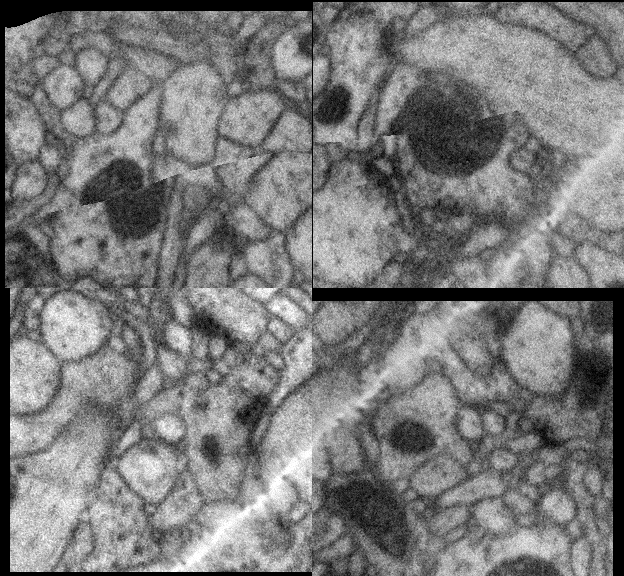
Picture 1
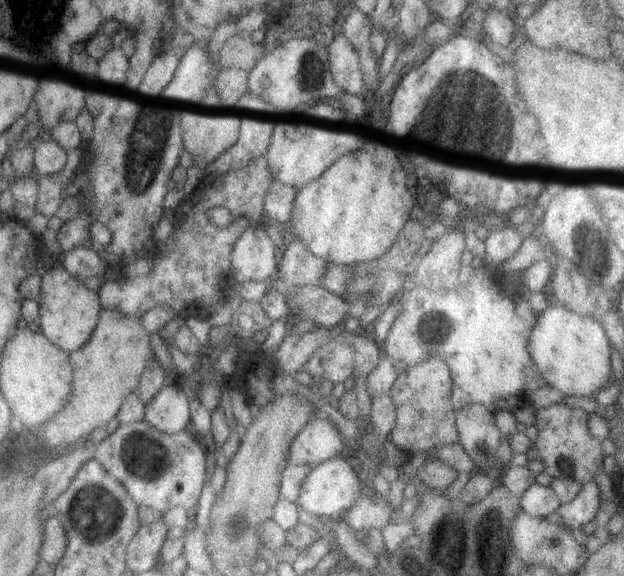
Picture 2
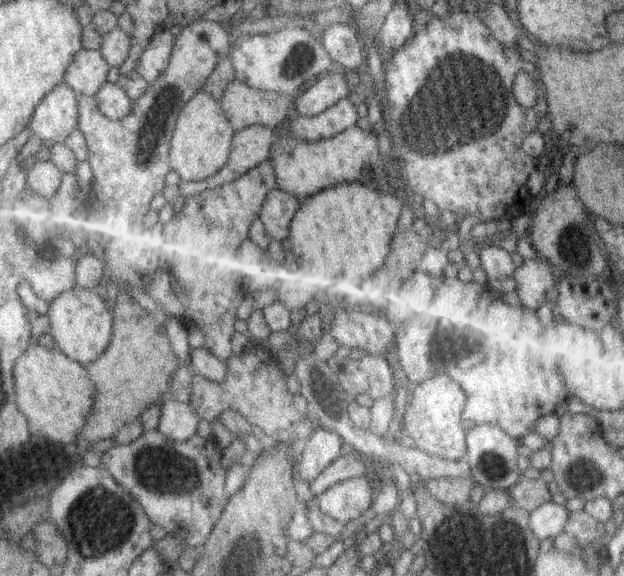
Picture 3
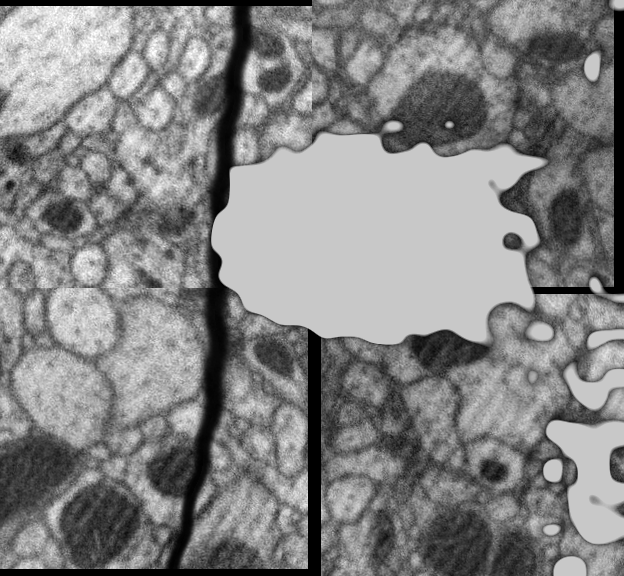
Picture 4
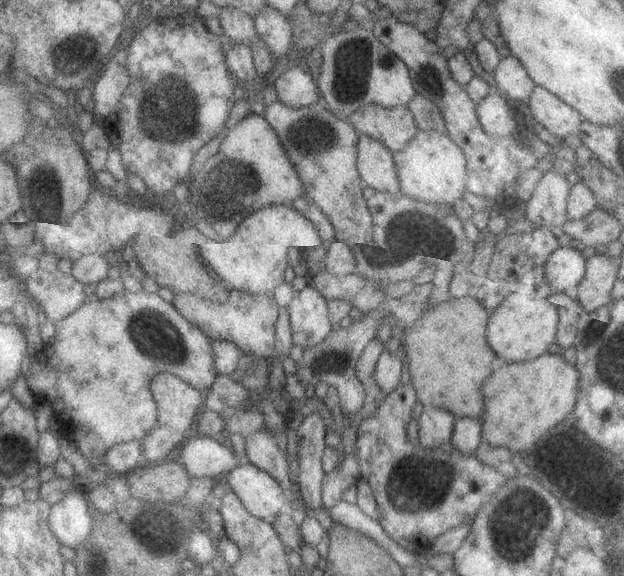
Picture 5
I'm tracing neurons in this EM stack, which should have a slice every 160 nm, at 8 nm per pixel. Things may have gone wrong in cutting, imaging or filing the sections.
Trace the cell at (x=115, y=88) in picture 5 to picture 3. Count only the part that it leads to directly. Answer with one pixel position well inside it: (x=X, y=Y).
(x=505, y=32)

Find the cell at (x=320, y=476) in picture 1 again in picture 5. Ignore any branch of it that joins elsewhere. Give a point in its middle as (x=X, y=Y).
(x=312, y=434)

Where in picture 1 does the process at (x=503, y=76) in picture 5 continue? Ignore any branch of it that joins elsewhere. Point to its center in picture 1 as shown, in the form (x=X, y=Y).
(x=63, y=86)

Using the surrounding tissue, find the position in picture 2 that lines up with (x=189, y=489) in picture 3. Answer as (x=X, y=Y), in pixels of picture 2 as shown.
(x=181, y=481)

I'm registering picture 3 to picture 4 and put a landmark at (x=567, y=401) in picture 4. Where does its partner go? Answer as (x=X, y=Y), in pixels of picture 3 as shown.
(x=564, y=390)

